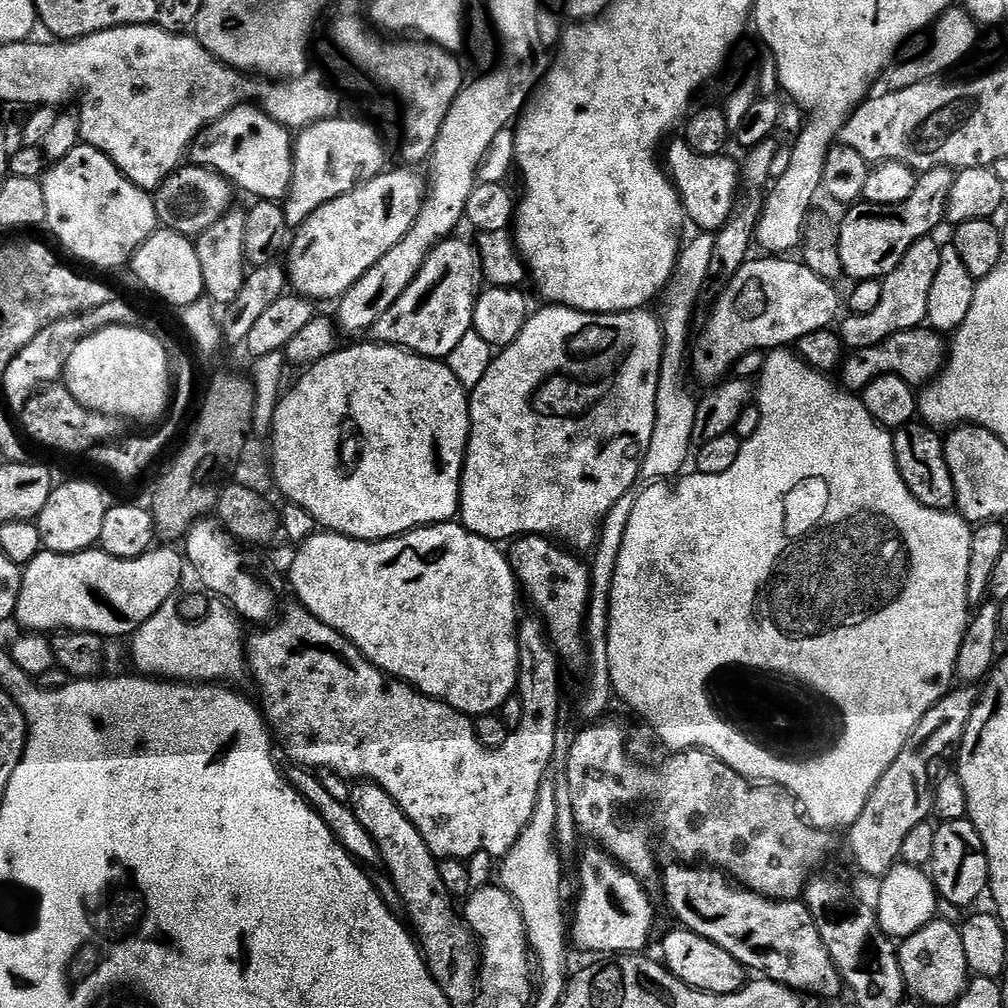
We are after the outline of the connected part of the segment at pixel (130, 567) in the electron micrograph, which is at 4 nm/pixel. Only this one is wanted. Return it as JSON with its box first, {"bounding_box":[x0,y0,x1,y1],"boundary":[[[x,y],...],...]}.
{"bounding_box":[15,546,184,638],"boundary":[[[172,546],[153,547],[151,550],[144,552],[138,558],[133,560],[123,560],[122,558],[114,558],[110,554],[106,554],[99,547],[88,548],[84,552],[75,552],[74,554],[58,554],[57,552],[49,552],[42,550],[36,555],[31,562],[23,569],[20,577],[20,593],[18,594],[18,602],[16,603],[15,623],[20,623],[21,629],[27,630],[32,634],[60,634],[63,632],[93,632],[105,638],[111,636],[131,637],[133,633],[139,630],[144,623],[166,602],[167,599],[177,595],[180,592],[180,579],[184,576],[184,560],[175,552]]]}

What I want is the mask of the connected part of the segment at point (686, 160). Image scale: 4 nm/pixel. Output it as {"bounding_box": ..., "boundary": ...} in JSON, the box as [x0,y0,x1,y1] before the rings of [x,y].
{"bounding_box":[666,142,742,234],"boundary":[[[687,142],[676,144],[668,152],[666,168],[670,179],[680,193],[680,201],[684,204],[684,215],[689,221],[697,224],[704,234],[715,234],[727,224],[737,203],[736,187],[741,187],[742,172],[728,154],[719,156],[703,156],[698,154]]]}

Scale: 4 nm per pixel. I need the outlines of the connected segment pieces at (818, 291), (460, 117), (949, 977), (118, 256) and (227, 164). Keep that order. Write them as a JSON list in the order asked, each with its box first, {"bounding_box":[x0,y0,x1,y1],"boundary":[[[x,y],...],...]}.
[{"bounding_box":[690,258,842,382],"boundary":[[[796,258],[764,259],[768,260],[749,259],[721,291],[724,293],[717,298],[704,329],[701,332],[699,329],[690,348],[690,368],[695,375],[697,372],[708,380],[716,380],[712,382],[723,381],[746,353],[792,346],[806,334],[825,331],[831,325],[828,323],[835,318],[836,311],[842,308],[841,297],[839,300],[832,289],[835,287],[818,274],[814,274],[814,270],[810,270],[807,264]]]},{"bounding_box":[338,54,536,332],"boundary":[[[518,54],[512,64],[499,63],[490,78],[480,80],[478,84],[468,88],[466,94],[460,93],[458,99],[454,100],[444,122],[440,124],[438,138],[432,147],[430,163],[427,165],[426,191],[418,218],[414,226],[410,226],[404,240],[398,242],[398,246],[394,246],[378,262],[374,262],[374,266],[370,266],[370,270],[362,274],[358,283],[339,297],[338,324],[343,331],[344,328],[348,332],[372,329],[378,318],[382,318],[382,314],[386,314],[386,310],[390,310],[390,306],[394,306],[394,302],[402,298],[410,282],[414,282],[414,278],[422,270],[432,249],[440,241],[449,239],[455,233],[452,231],[460,222],[462,224],[467,203],[478,185],[480,165],[487,158],[496,134],[505,131],[515,114],[523,111],[536,84],[533,78],[533,64],[526,61],[524,55]]]},{"bounding_box":[898,918,970,1006],"boundary":[[[941,918],[933,919],[922,930],[905,937],[898,948],[905,987],[932,1006],[953,1005],[967,987],[970,971],[961,929]]]},{"bounding_box":[42,142,157,268],"boundary":[[[83,142],[77,144],[66,158],[55,161],[42,177],[46,194],[46,228],[72,256],[93,264],[96,268],[120,268],[131,261],[132,255],[157,231],[156,201],[145,189],[130,182],[97,148]]]},{"bounding_box":[187,107,293,201],"boundary":[[[232,107],[212,124],[206,125],[193,138],[187,159],[193,165],[219,172],[229,184],[239,191],[241,188],[249,192],[256,200],[283,201],[292,181],[293,133],[269,116],[263,107],[240,107]]]}]

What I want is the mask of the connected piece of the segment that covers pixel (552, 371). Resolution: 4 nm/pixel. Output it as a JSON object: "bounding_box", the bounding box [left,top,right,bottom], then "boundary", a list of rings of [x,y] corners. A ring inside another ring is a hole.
{"bounding_box":[458,306,664,549],"boundary":[[[544,306],[541,312],[533,311],[531,315],[529,315],[527,322],[522,326],[522,334],[518,334],[518,338],[514,338],[514,342],[510,342],[510,346],[499,349],[499,351],[493,355],[492,365],[489,366],[489,369],[486,370],[486,374],[483,375],[482,382],[479,382],[476,388],[471,389],[468,402],[470,434],[468,435],[468,453],[464,455],[464,473],[460,479],[460,510],[458,513],[459,523],[464,525],[464,529],[468,532],[473,532],[475,536],[481,536],[493,542],[501,542],[500,540],[511,542],[521,536],[533,535],[543,536],[545,538],[552,537],[557,541],[563,542],[565,545],[573,544],[573,546],[568,545],[573,549],[588,547],[588,549],[591,549],[593,545],[597,543],[604,518],[608,515],[608,511],[615,506],[618,502],[618,498],[622,498],[627,492],[631,492],[637,487],[640,479],[640,467],[644,464],[646,450],[650,450],[650,438],[654,434],[658,374],[660,373],[660,363],[662,362],[664,339],[662,338],[659,319],[657,319],[653,313],[651,316],[650,313],[651,311],[648,310],[641,310],[638,312],[579,312],[573,308],[565,308],[563,306]]]}

